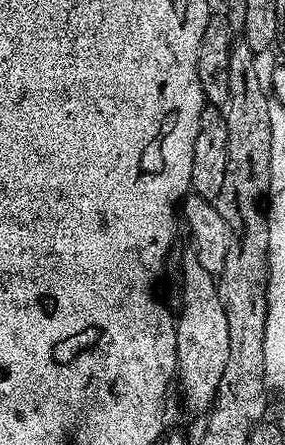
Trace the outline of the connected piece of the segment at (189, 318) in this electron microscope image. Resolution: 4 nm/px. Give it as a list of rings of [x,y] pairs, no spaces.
[[[192,252],[182,258],[182,315],[176,318],[176,352],[176,386],[182,389],[182,402],[188,413],[205,415],[214,404],[224,364],[228,364],[228,316],[220,304],[215,275],[209,274]]]

